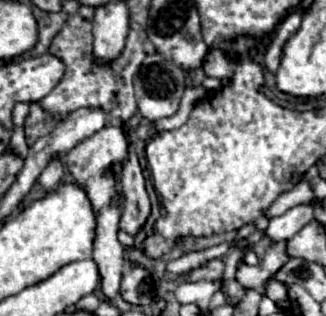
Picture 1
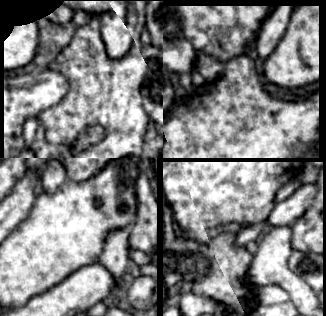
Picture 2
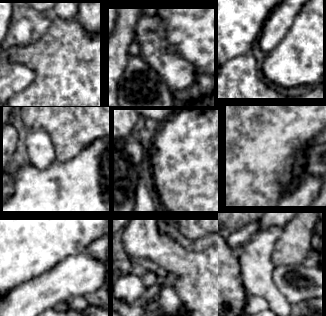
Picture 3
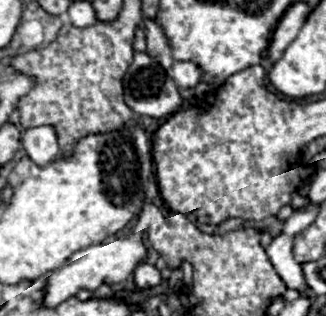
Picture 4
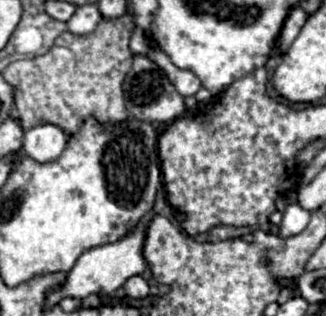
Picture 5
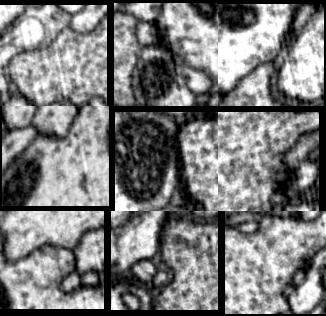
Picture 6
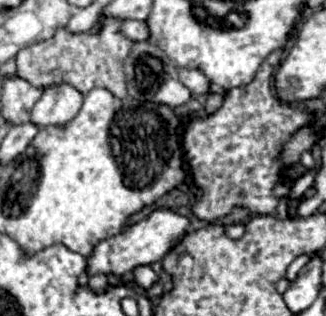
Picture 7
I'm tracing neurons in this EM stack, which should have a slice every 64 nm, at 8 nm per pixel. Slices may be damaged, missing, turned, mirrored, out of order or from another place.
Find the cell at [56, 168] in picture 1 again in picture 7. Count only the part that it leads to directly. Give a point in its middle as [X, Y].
[59, 106]

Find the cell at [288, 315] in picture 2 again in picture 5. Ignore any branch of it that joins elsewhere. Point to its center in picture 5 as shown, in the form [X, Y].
[289, 315]

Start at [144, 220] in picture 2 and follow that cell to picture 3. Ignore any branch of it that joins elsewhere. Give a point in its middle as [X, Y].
[214, 285]

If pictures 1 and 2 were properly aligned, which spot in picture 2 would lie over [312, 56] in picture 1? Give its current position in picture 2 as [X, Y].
[300, 49]

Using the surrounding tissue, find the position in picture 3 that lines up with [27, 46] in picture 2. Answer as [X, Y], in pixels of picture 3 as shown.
[1, 31]

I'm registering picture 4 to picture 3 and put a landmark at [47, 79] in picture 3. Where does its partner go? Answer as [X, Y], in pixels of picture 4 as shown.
[59, 83]

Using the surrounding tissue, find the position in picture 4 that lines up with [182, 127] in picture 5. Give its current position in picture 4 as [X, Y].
[180, 121]

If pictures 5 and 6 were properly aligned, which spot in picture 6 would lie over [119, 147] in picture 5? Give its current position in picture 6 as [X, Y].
[131, 144]

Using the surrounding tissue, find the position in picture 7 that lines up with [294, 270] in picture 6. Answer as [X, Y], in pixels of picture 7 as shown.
[287, 273]

